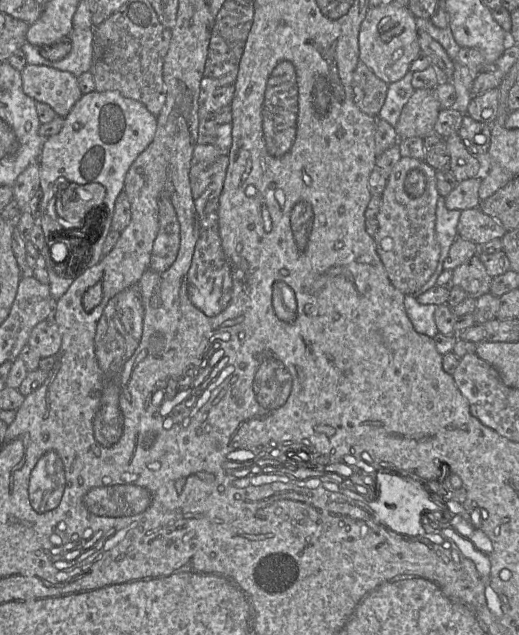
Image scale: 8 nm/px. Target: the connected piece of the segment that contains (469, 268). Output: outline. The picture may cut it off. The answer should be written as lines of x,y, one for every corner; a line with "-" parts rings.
477,254
452,271
452,283
449,286
458,286
467,296
477,299
490,293
492,279

